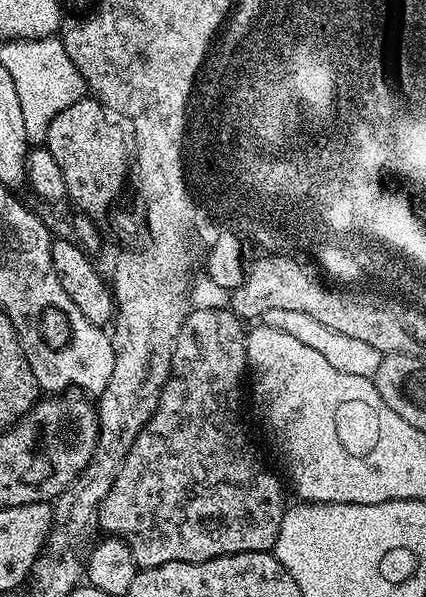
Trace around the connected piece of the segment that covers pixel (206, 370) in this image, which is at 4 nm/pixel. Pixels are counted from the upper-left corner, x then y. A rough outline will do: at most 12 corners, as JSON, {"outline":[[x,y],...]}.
{"outline":[[189,309],[100,505],[137,567],[268,552],[248,336]]}

